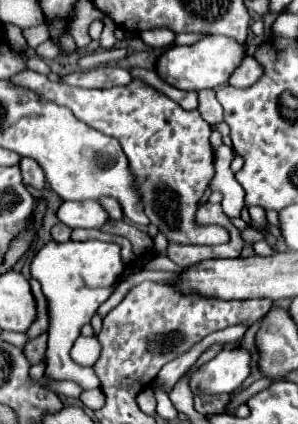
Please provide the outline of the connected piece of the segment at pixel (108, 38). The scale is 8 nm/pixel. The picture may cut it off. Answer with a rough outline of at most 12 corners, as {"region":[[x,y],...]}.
{"region":[[104,16],[100,48],[110,50],[116,44],[116,24]]}

